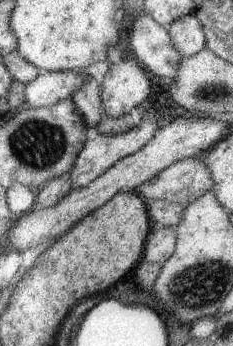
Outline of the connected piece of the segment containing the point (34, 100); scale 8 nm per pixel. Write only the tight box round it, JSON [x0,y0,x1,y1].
[25,71,91,107]

